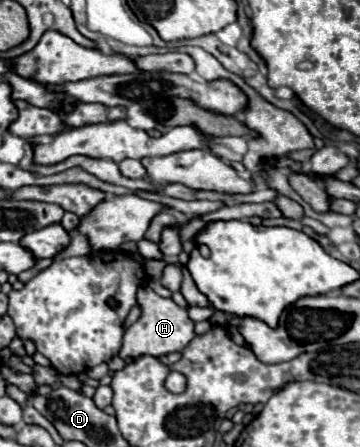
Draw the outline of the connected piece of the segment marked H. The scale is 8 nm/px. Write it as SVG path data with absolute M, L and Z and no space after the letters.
M141 287L137 293L137 301L143 309L139 321L135 321L123 337L123 349L119 353L121 359L135 359L135 357L143 357L143 355L151 355L151 357L161 357L167 353L175 353L175 351L183 351L185 345L189 345L189 341L195 337L193 331L193 321L187 315L187 309L175 305L171 299L163 299L159 297L153 289L149 287Z

